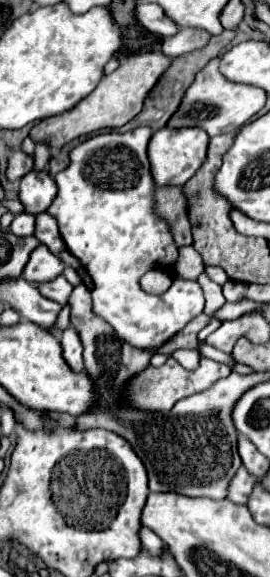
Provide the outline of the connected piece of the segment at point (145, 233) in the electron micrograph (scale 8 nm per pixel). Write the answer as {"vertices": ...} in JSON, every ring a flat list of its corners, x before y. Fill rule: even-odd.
{"vertices":[[137,127,137,129,127,131,127,133,95,135,95,137,87,139,85,143,77,145,77,147,71,151,71,163,69,163,69,167,67,167,65,171,57,173,57,177,55,177,55,183,59,185,59,193,57,193,57,197,53,199,51,207,47,209,47,213,51,213,51,215,57,219,57,223,59,223,59,231,61,231,61,237,63,237,63,241,65,241,65,245,67,245,67,251,73,253,73,255,81,261,81,265,87,269,89,277,93,279,93,285,95,285,95,289,91,291,93,311,95,311,97,315,101,315,101,317,115,329,115,333,119,335,119,339,123,339,123,341,127,341,127,343,131,343,131,345,135,345,135,347,141,347,141,349,157,349,157,347,161,347,167,339,171,339,177,331,181,331,191,319,195,319,197,315,203,313,203,291,201,291,199,283,197,283,197,281,189,281,189,279,179,279,179,277,175,275,175,259,179,257,177,245,175,245,175,241,171,239,171,229,167,229,167,223,163,223,163,219,159,219,159,217,155,215,155,211,151,211,151,203,155,203,155,181,153,181,153,177,151,177,151,163,149,163,149,159,147,159,147,143,149,143,151,135,153,135,153,131,151,131,149,127],[149,269,165,269,165,271,169,271,171,277,173,277,171,289,165,291,163,295,149,295,149,293,145,293,145,291,139,287,139,279,141,279,141,275,145,275]]}

